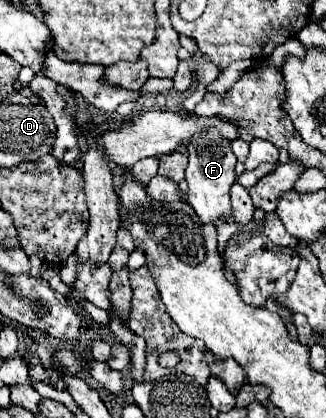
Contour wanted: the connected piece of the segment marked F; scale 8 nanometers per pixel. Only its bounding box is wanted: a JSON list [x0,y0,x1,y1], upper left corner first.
[185,133,237,225]

